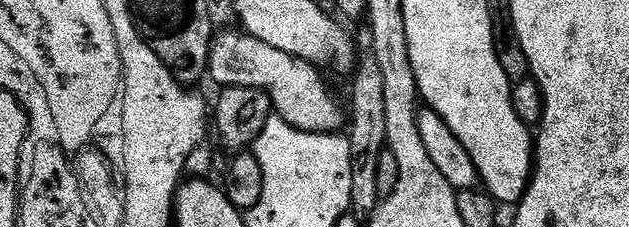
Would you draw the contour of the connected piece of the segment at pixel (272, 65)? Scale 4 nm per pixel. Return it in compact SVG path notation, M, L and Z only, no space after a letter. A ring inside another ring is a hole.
M225 29L214 34L209 50L208 78L218 83L218 88L246 87L269 94L274 112L300 131L331 135L346 126L347 115L343 103L333 96L329 83L314 64L303 61L283 49L274 49L267 41L259 41L253 35L240 30Z

